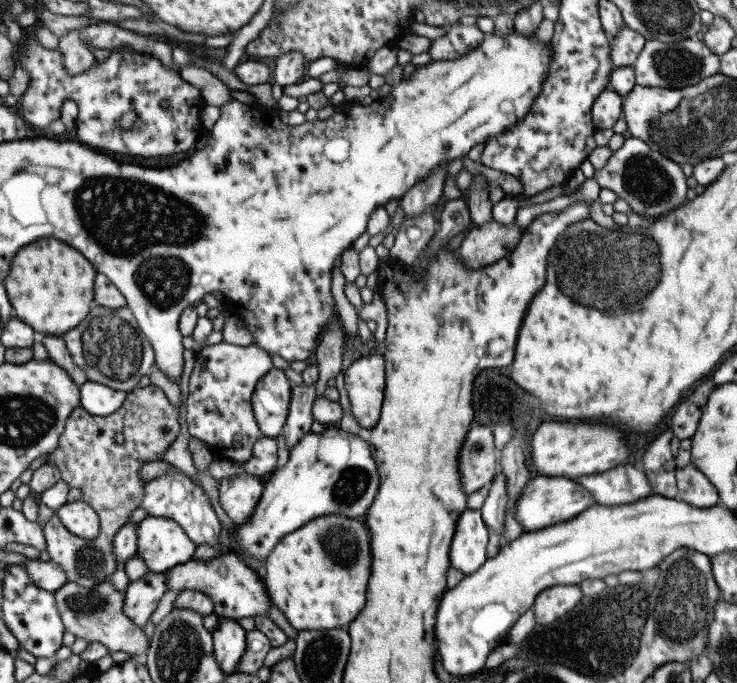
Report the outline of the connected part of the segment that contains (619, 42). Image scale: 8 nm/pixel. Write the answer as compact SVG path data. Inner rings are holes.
M624 26L620 28L610 42L612 70L622 66L629 66L635 62L636 56L641 52L646 40L634 30Z

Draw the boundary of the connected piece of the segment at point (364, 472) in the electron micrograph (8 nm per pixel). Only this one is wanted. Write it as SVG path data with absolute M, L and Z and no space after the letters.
M336 424L321 433L304 434L289 451L287 462L271 472L248 521L234 528L236 548L265 560L275 543L307 521L327 514L362 518L375 496L379 475L368 441L345 433Z

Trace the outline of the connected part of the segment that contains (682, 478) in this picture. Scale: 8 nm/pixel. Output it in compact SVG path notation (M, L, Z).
M691 463L683 468L675 468L677 498L697 508L707 508L717 504L718 494L699 469Z

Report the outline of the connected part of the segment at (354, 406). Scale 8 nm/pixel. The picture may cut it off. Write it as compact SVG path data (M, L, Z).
M375 353L359 357L342 374L351 416L361 428L371 429L380 415L384 391L384 360Z

